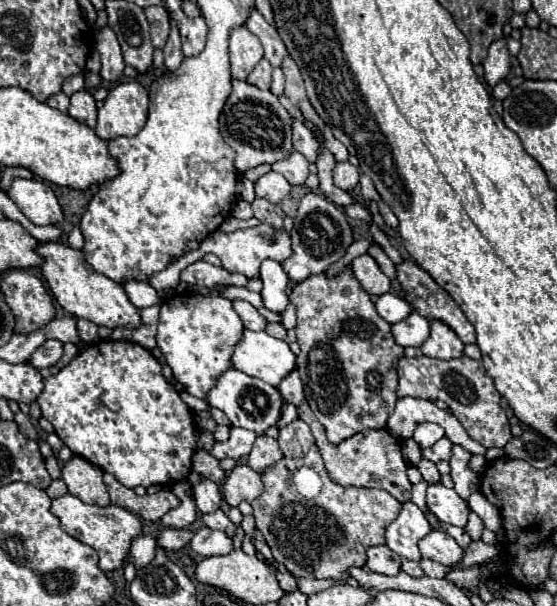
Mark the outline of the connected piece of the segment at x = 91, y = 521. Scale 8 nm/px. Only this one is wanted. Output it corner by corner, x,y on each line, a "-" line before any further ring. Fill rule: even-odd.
73,494
53,498
51,500
51,512
59,518
61,528
67,534
81,540
83,544
89,544
91,548
95,548
99,552
99,568
103,572
111,572
111,570
121,568
127,554
129,554
131,540
141,534
141,520
133,512
129,512
121,506
105,506
105,508
89,506

